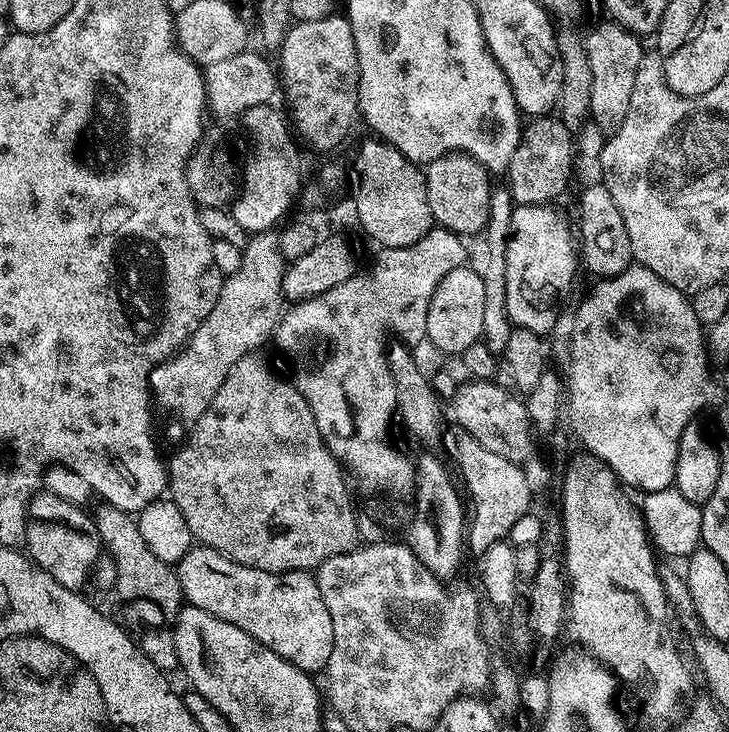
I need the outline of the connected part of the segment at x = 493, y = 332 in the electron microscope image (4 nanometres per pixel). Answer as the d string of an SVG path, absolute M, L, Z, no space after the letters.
M500 186L493 191L490 198L490 210L488 212L488 225L479 233L478 240L481 244L477 248L469 247L466 252L466 264L478 274L486 286L486 311L482 317L483 343L490 346L494 353L503 353L506 342L510 342L510 334L514 327L508 319L508 307L506 306L506 246L508 245L508 227L512 221L512 209L514 201L507 187Z

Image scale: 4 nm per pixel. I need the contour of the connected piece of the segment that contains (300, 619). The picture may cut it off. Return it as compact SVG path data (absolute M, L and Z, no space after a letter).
M193 546L175 565L176 577L180 580L183 599L193 608L201 608L214 618L222 618L230 622L230 626L238 626L250 638L262 642L274 654L286 658L294 666L298 666L309 674L323 673L330 662L330 650L334 650L334 622L330 622L330 610L326 610L326 602L322 598L322 590L318 590L318 582L311 571L267 572L251 568L245 564L226 558L218 550L203 546Z

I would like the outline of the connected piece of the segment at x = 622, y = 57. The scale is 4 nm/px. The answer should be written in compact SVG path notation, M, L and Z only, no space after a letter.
M615 22L600 24L589 36L583 37L585 53L588 55L591 85L590 85L590 120L598 125L606 134L619 131L622 122L626 122L626 110L630 110L630 94L634 94L634 77L638 74L638 62L642 62L646 48L640 45L641 37L634 32L627 32L622 25Z

